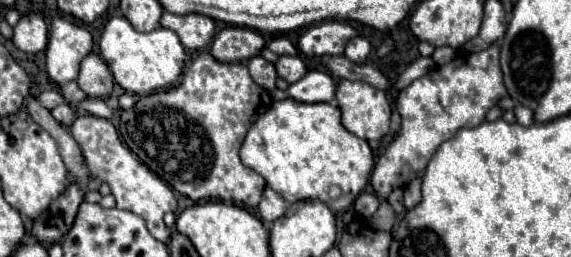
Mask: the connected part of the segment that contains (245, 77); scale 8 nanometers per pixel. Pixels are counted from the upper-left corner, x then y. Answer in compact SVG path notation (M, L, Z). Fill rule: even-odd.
M201 52L179 86L141 96L133 108L123 110L119 134L159 178L193 202L221 200L255 208L265 178L243 166L239 148L261 104L261 92L263 88L253 82L243 62L225 64Z

